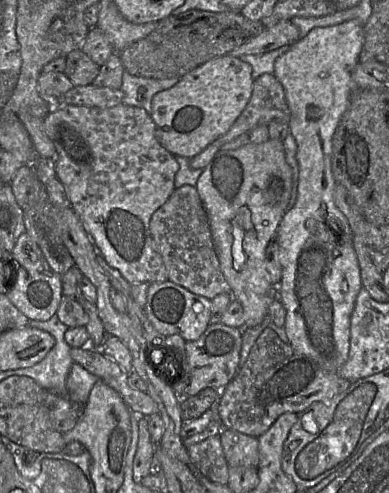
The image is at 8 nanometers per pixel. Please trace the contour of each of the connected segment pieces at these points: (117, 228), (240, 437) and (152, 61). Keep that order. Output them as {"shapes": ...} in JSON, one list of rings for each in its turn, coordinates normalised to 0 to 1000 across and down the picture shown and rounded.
{"shapes":[[[[316,209],[280,219],[144,211],[113,239],[113,258],[147,306],[144,359],[167,375],[183,420],[234,481],[249,511],[334,574],[429,570],[429,546],[398,505],[386,448],[450,385],[450,357],[463,337],[450,314],[406,286],[391,231],[368,219]]],[[[581,868],[568,874],[563,886],[589,945],[663,949],[663,886]]],[[[506,18],[440,28],[404,47],[401,59],[380,73],[344,83],[306,108],[319,142],[332,150],[396,160],[465,158],[537,122],[589,110],[681,57],[668,43],[645,43],[612,22]]]]}

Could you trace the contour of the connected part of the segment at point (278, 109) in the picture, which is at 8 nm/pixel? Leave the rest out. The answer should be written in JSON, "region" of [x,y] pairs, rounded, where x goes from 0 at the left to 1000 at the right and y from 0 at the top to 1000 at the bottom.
{"region":[[[681,148],[658,158],[650,166],[648,193],[630,221],[576,274],[566,276],[537,292],[517,310],[488,323],[494,341],[527,343],[573,294],[625,270],[640,268],[671,254],[689,254],[704,241],[730,243],[733,247],[746,245],[746,223],[735,205],[730,178],[707,152]]]}

